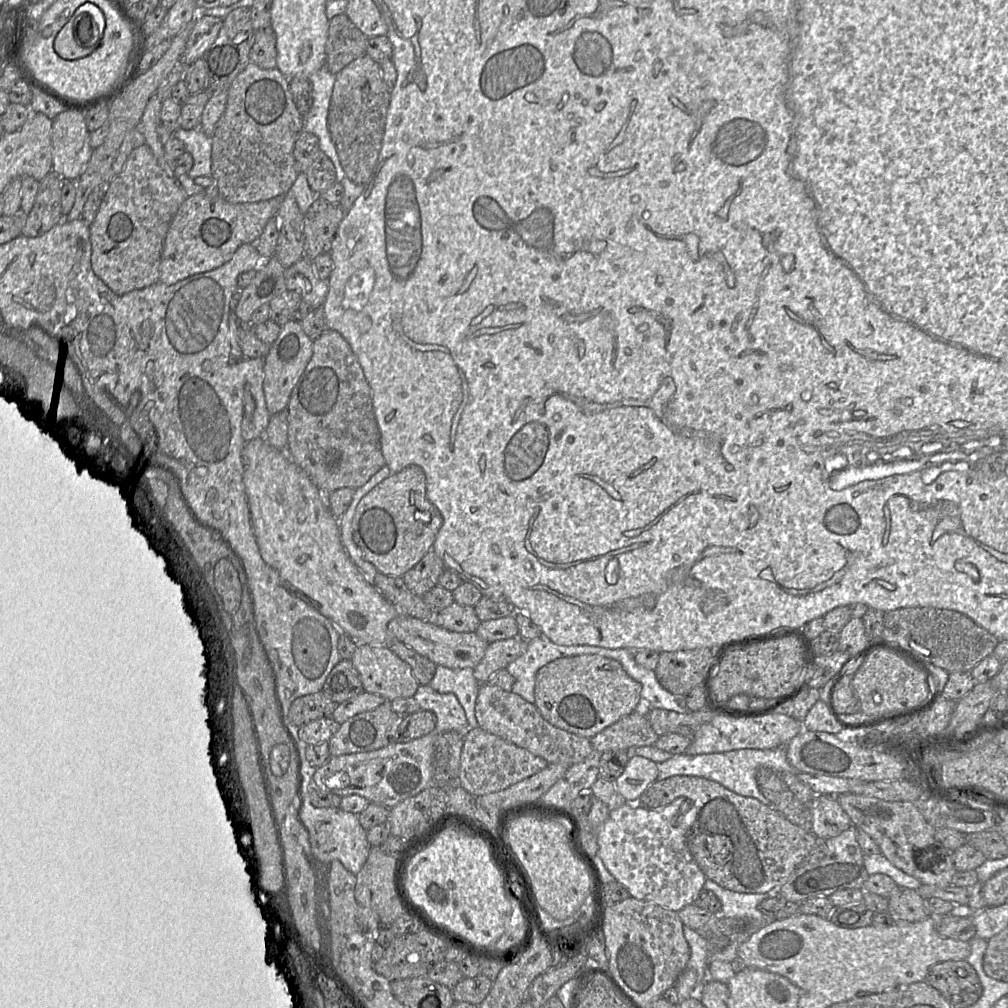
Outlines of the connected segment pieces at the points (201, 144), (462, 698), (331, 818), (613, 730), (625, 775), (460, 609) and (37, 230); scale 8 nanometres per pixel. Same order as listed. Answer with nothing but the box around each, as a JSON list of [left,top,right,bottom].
[[172,127,211,180],[428,665,481,729],[300,740,371,875],[590,710,658,753],[614,755,658,803],[433,602,480,632],[21,172,63,237]]

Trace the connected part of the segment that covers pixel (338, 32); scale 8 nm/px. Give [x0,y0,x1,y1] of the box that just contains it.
[325,14,368,75]

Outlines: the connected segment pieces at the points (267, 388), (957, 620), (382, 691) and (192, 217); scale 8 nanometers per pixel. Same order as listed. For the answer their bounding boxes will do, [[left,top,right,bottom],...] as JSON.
[[264,319,313,415],[880,607,999,673],[351,643,420,701],[158,185,283,285]]

